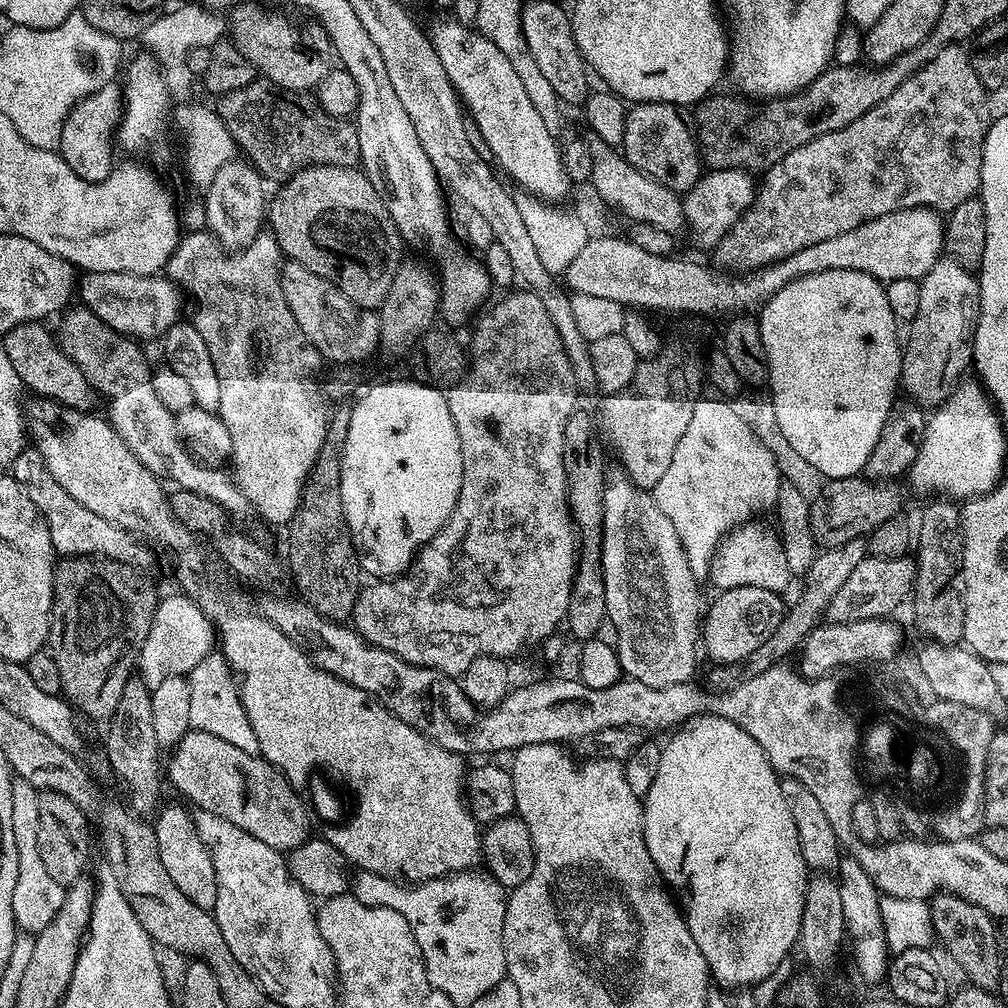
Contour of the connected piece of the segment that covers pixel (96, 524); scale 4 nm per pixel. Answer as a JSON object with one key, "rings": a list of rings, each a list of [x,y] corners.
{"rings":[[[25,450],[18,454],[12,463],[10,474],[30,494],[30,502],[38,506],[40,517],[50,530],[50,538],[57,553],[61,557],[69,556],[103,556],[110,560],[120,560],[124,564],[133,565],[141,570],[147,569],[152,556],[149,545],[141,542],[132,533],[122,530],[122,526],[114,526],[114,522],[106,522],[106,518],[98,518],[94,510],[86,510],[82,502],[70,498],[66,490],[50,474],[40,453],[35,450]]]}

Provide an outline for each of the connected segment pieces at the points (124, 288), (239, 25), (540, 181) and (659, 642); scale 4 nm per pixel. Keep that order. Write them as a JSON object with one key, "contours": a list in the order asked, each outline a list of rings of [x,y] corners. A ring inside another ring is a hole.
{"contours":[[[[84,272],[78,280],[78,300],[83,307],[89,308],[103,324],[121,336],[141,341],[151,336],[163,337],[178,323],[181,319],[180,296],[181,289],[160,274],[143,276],[125,272]]],[[[240,4],[230,16],[230,36],[237,48],[255,65],[259,75],[287,92],[316,90],[334,67],[334,49],[328,32],[312,22],[299,32],[280,12],[271,12],[260,4]],[[333,60],[333,61],[332,61]],[[310,88],[310,89],[308,89]]],[[[455,18],[447,19],[438,21],[433,28],[430,28],[432,46],[438,54],[438,62],[442,62],[442,70],[446,70],[456,95],[460,97],[461,105],[466,109],[471,123],[476,124],[482,138],[486,140],[492,160],[498,165],[499,171],[513,185],[520,184],[516,186],[531,195],[539,196],[549,202],[564,202],[568,191],[574,188],[574,182],[564,169],[564,153],[561,145],[559,143],[556,145],[556,140],[552,137],[555,136],[553,129],[548,128],[546,122],[542,122],[542,114],[534,110],[534,102],[530,102],[526,94],[526,86],[522,86],[522,78],[518,78],[510,58],[506,58],[506,54],[502,54],[502,50],[498,50],[498,46],[494,46],[494,42],[483,36],[475,27],[462,24]]],[[[613,475],[604,486],[604,530],[602,542],[600,543],[600,565],[602,566],[602,578],[606,582],[606,610],[608,611],[607,623],[612,624],[616,631],[614,647],[620,659],[620,671],[629,680],[637,680],[646,686],[674,686],[675,684],[686,684],[693,679],[696,672],[696,648],[698,652],[698,641],[702,636],[702,604],[700,608],[701,585],[694,578],[694,570],[690,570],[690,562],[686,558],[686,550],[678,538],[678,530],[674,530],[674,522],[666,518],[658,506],[655,495],[649,489],[639,488],[627,475]]]]}

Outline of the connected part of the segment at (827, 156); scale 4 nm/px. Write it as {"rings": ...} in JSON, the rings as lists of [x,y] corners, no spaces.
{"rings":[[[951,44],[922,70],[918,70],[890,98],[878,102],[874,110],[866,110],[862,118],[854,118],[850,126],[822,134],[798,150],[790,150],[786,158],[774,162],[759,177],[756,201],[734,222],[731,230],[714,245],[715,263],[733,274],[765,268],[814,242],[846,234],[862,222],[894,214],[903,208],[934,208],[941,214],[953,212],[962,202],[973,199],[980,191],[982,154],[988,125],[994,111],[988,105],[990,92],[979,81],[967,47]]]}

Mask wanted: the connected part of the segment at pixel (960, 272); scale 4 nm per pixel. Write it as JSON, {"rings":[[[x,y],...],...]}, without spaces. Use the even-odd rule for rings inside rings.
{"rings":[[[942,258],[920,281],[922,295],[918,305],[918,314],[910,322],[912,333],[907,333],[902,348],[900,378],[902,388],[915,403],[921,406],[938,406],[960,383],[964,372],[972,364],[972,343],[980,317],[980,281],[973,269],[962,266],[957,260]]]}

